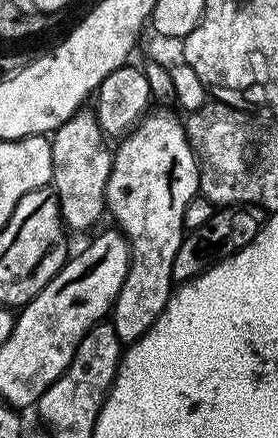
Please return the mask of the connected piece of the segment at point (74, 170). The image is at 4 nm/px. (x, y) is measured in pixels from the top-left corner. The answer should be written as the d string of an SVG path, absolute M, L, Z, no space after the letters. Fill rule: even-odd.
M81 109L60 126L51 138L53 151L52 185L58 196L63 226L67 230L84 231L105 212L106 185L113 165L112 155L98 125L97 114Z

